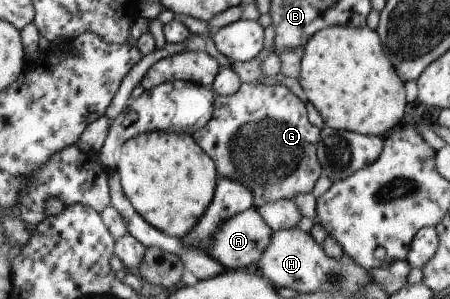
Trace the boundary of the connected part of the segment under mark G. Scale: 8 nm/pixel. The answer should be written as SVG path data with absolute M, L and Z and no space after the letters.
M253 81L241 83L231 96L214 95L211 118L198 130L192 139L213 161L218 179L229 179L242 184L252 194L252 206L281 199L294 199L297 195L311 192L315 180L320 176L316 157L319 129L309 123L304 103L284 85L265 85Z

